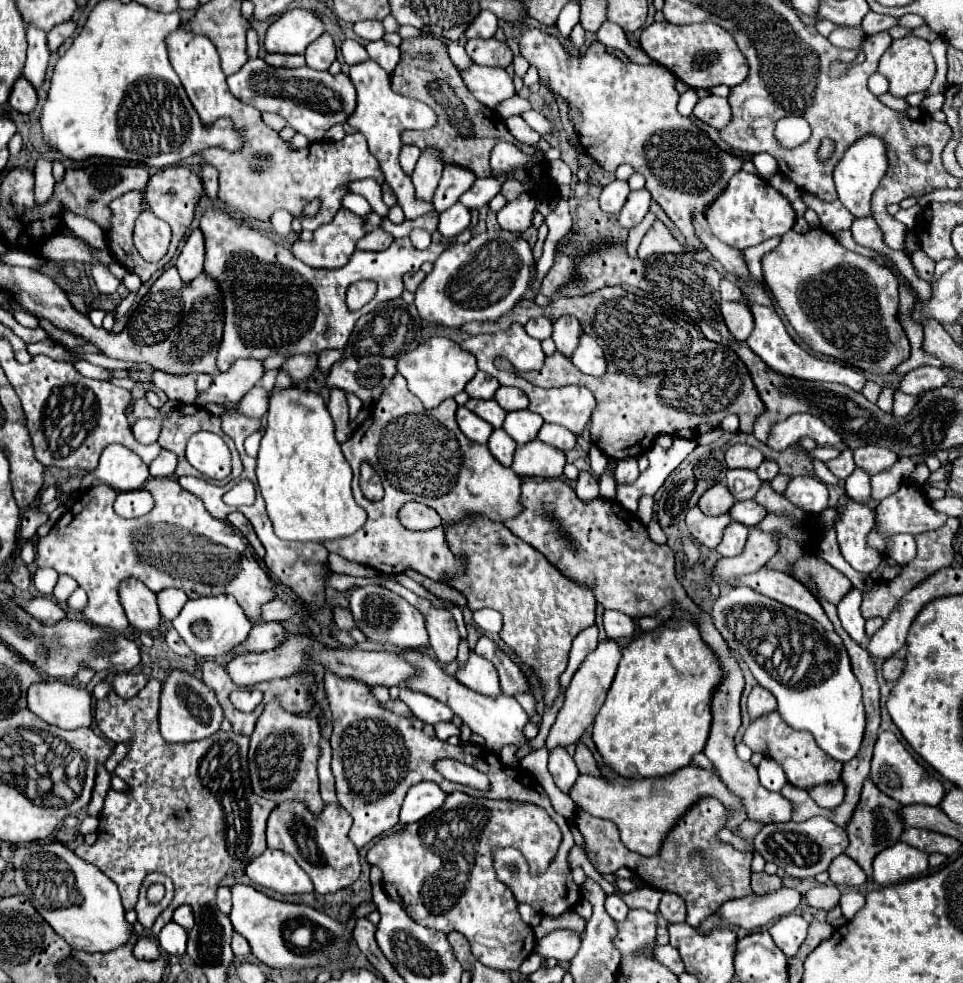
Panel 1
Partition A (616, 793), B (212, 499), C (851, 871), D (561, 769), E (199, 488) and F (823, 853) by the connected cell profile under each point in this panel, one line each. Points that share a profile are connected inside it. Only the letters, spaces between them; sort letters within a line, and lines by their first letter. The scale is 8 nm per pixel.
A
B E
C
D
F

